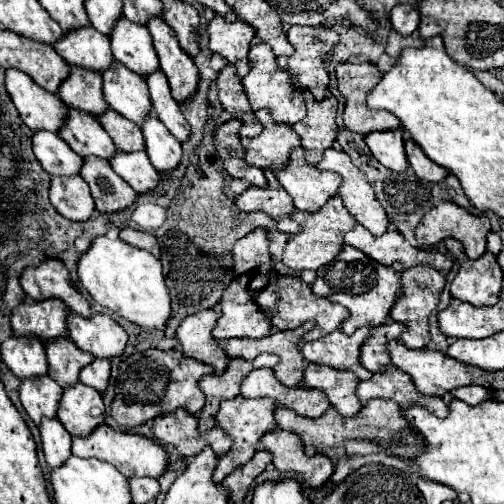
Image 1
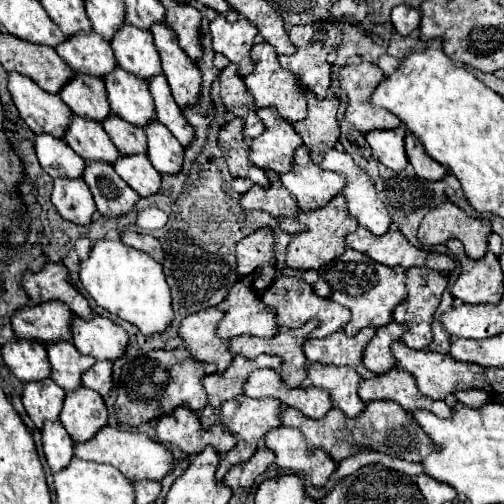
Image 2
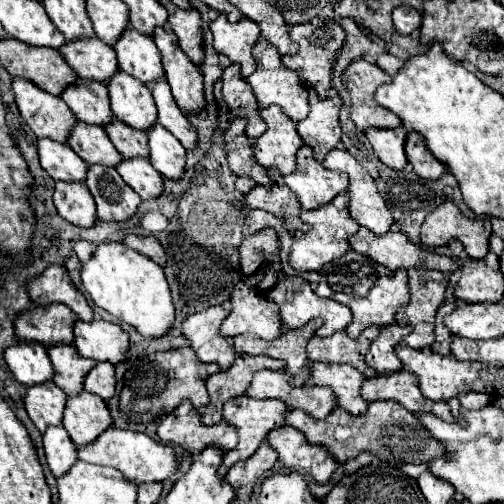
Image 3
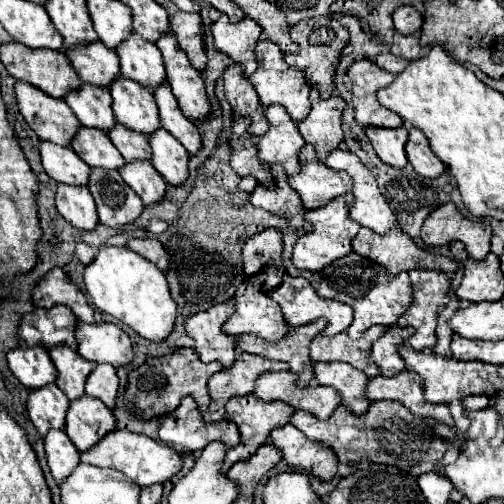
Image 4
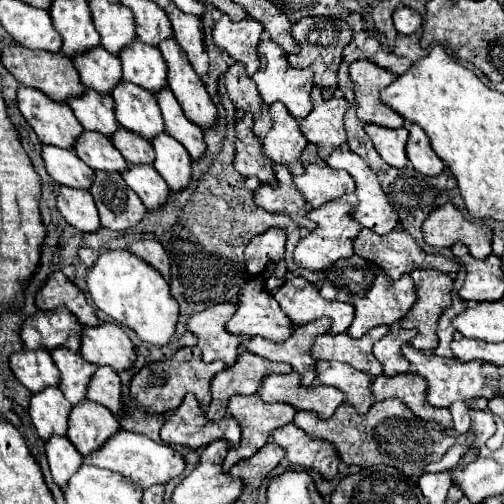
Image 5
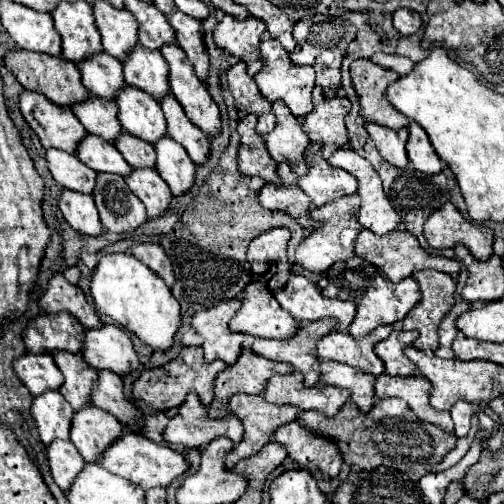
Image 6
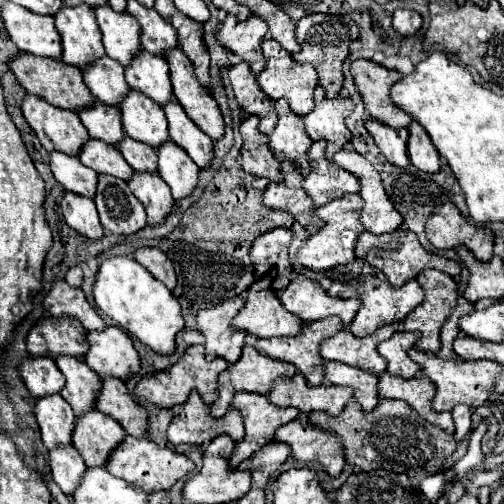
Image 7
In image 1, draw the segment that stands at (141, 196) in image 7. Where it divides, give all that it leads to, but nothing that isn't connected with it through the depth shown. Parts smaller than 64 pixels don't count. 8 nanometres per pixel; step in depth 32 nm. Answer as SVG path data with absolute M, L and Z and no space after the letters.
M118 152L110 160L114 172L124 178L138 194L146 194L158 186L160 174L158 170L150 164L146 152Z

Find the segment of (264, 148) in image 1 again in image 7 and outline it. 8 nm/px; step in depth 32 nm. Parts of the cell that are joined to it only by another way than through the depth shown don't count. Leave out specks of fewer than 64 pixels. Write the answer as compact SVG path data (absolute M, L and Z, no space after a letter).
M284 98L276 100L276 112L278 112L278 126L268 136L270 146L278 160L290 160L302 176L310 174L310 160L308 150L312 146L310 136L304 130L304 118L296 116L288 102Z

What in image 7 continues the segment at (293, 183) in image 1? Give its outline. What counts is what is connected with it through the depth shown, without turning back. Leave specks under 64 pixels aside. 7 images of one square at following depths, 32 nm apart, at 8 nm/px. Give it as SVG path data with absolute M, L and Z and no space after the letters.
M326 141L313 142L308 155L311 159L312 172L304 178L304 190L314 200L316 206L324 206L344 194L356 194L360 182L348 170L336 166L325 156Z

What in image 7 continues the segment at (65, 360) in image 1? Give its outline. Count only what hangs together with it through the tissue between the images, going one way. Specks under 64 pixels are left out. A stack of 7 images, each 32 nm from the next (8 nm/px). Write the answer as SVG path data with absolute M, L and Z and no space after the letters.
M62 356L56 360L56 366L66 376L66 386L60 394L72 406L74 414L82 416L92 410L100 392L100 378L96 372L92 372L84 360L74 360L72 356Z

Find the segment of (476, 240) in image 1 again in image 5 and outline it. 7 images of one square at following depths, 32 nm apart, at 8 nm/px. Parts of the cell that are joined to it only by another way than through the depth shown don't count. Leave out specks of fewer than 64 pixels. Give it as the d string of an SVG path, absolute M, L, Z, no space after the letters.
M452 202L428 216L422 234L426 244L434 248L462 242L478 260L484 260L492 254L492 228L484 222L468 222Z

